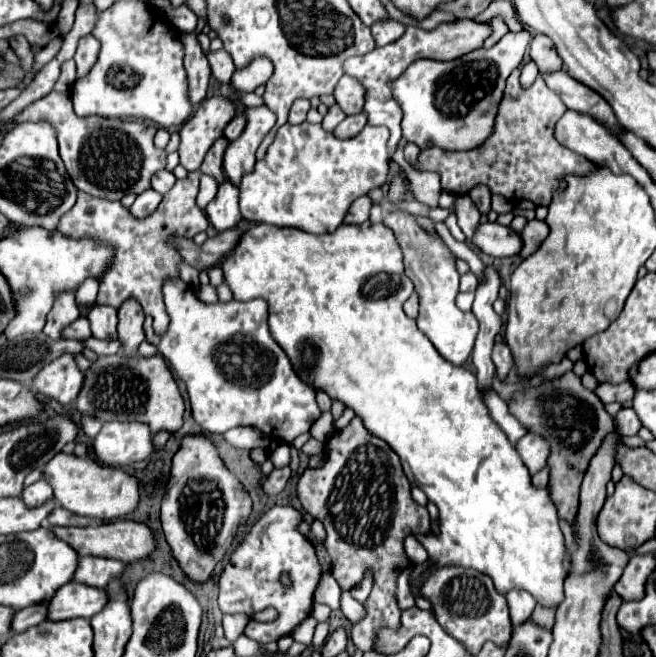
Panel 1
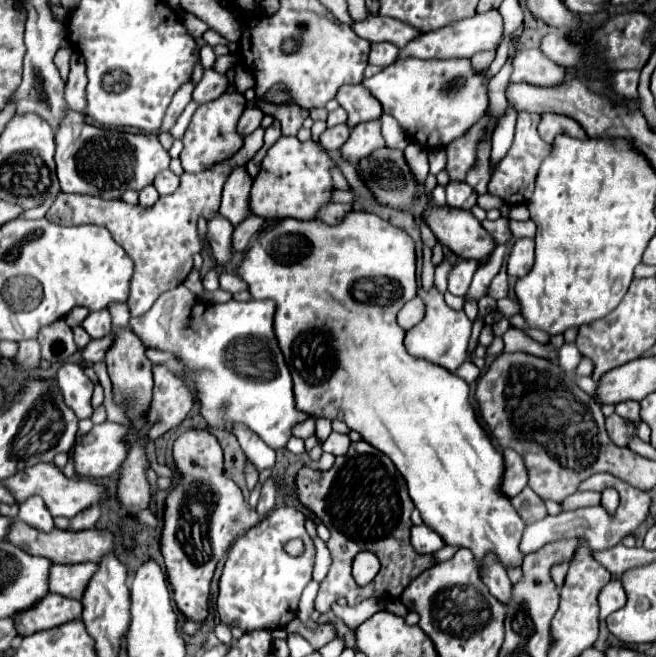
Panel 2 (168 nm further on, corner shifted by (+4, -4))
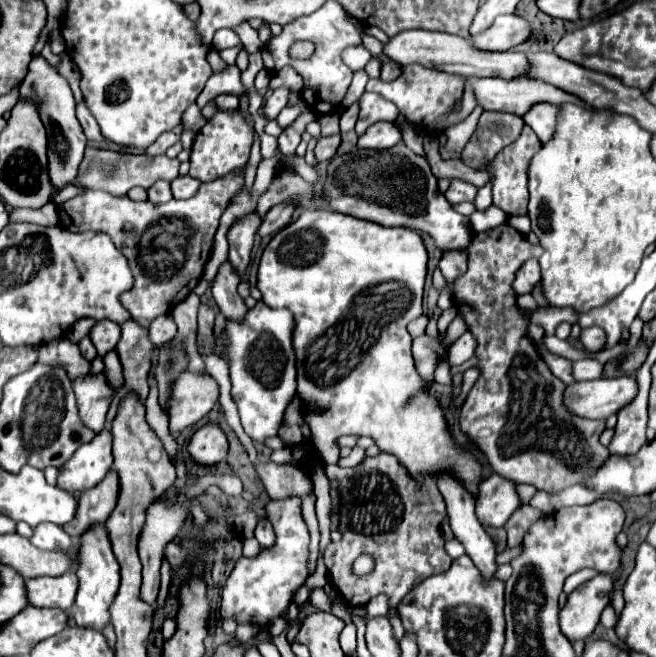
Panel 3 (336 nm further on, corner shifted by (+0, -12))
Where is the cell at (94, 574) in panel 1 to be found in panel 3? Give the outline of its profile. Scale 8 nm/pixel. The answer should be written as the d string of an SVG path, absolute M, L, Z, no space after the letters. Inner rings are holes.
M67 572L59 578L31 578L27 580L27 594L31 606L37 608L61 608L69 610L75 604L75 594L79 588L79 578L75 572Z

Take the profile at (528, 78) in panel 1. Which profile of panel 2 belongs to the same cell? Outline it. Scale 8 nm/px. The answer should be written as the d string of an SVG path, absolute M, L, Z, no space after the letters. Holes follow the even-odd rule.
M509 104L505 116L501 118L495 134L493 134L493 150L491 150L491 172L495 170L495 164L499 164L499 160L507 154L511 142L513 142L513 130L515 130L515 120L517 120L517 112L513 110L513 106Z

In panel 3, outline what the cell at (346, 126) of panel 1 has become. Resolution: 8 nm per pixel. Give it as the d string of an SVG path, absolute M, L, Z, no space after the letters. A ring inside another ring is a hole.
M333 134L333 136L327 136L327 138L319 138L317 146L315 146L315 156L319 162L325 162L325 160L331 160L337 150L341 146L341 134Z

